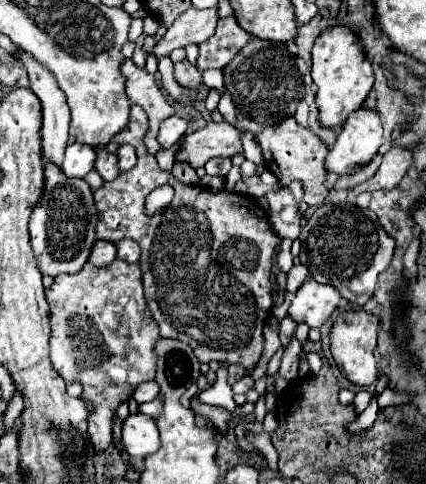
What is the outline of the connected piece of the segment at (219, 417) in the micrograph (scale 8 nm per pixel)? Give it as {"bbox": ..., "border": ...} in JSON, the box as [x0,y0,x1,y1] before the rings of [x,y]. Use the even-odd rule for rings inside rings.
{"bbox":[191,396,231,434],"border":[[[195,396],[191,399],[191,407],[193,410],[197,410],[197,412],[201,412],[203,416],[207,416],[209,420],[213,420],[214,425],[223,432],[223,434],[227,434],[229,432],[229,418],[231,418],[231,414],[225,410],[225,408],[215,408],[215,406],[211,406],[208,404],[203,404],[198,396]]]}

